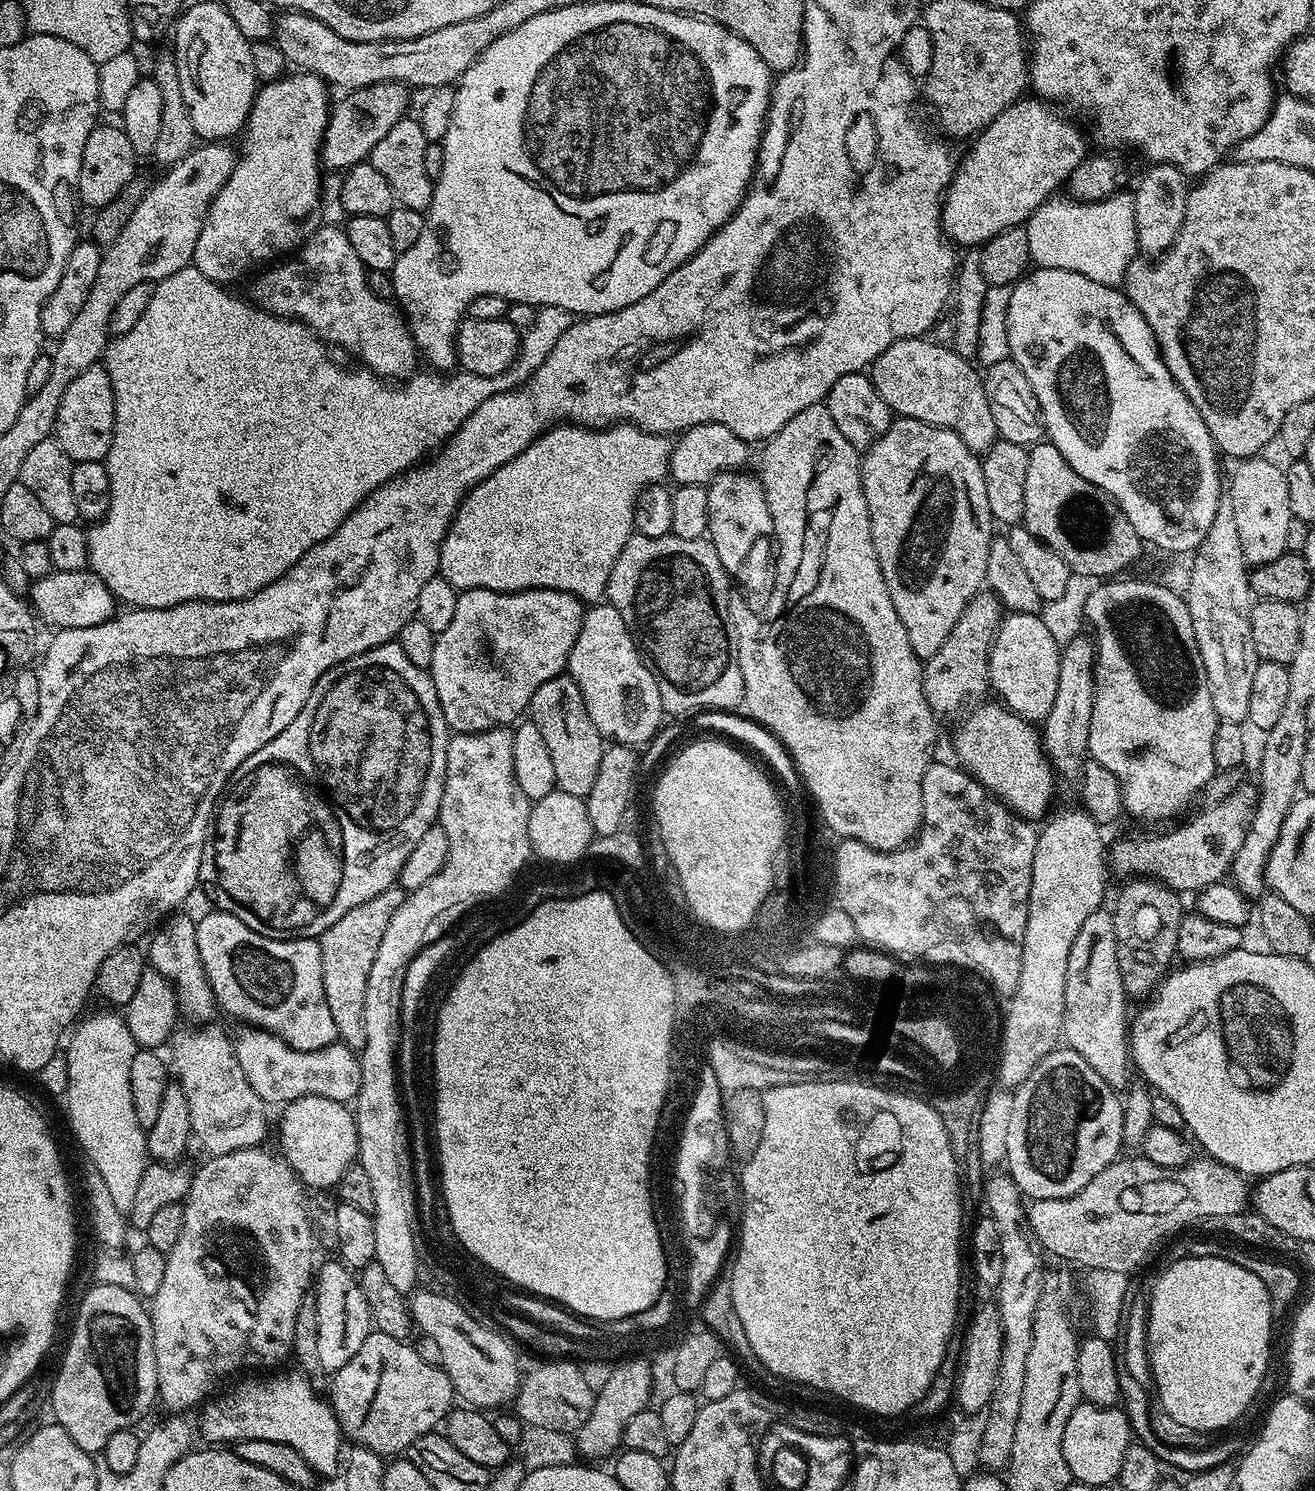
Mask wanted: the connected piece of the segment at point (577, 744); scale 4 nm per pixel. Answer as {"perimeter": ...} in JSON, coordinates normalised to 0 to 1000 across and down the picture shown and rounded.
{"perimeter":[[[427,452],[418,455],[418,457],[412,457],[405,469],[403,482],[409,490],[412,490],[412,495],[418,502],[424,529],[446,535],[452,528],[452,522],[455,522],[455,514],[458,512],[461,497],[455,492],[452,484],[449,484],[443,463],[440,463],[435,454]]]}

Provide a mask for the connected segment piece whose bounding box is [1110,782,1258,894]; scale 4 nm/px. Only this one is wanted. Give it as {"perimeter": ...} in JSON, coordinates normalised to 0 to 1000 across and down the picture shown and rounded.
{"perimeter":[[[944,525],[935,535],[919,539],[913,547],[897,553],[889,561],[873,561],[871,563],[852,563],[844,569],[844,582],[853,589],[872,588],[880,590],[897,600],[911,600],[917,594],[929,592],[935,587],[944,562],[948,562],[952,543],[955,541],[954,525]]]}

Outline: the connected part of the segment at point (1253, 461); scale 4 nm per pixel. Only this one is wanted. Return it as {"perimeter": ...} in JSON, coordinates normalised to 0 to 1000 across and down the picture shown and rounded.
{"perimeter":[[[946,307],[937,317],[937,323],[933,323],[932,332],[935,334],[935,339],[938,339],[938,350],[941,352],[941,361],[944,361],[944,372],[950,379],[969,377],[969,374],[976,373],[979,370],[978,357],[983,349],[981,345],[981,331],[978,327],[976,314],[962,307]]]}

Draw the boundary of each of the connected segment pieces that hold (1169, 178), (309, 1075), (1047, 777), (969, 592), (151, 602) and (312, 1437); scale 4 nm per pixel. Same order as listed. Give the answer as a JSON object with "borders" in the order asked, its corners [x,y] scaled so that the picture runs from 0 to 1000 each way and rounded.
{"borders":[[[[877,110],[871,114],[861,129],[864,162],[871,172],[879,173],[890,165],[896,154],[899,154],[901,137],[903,135],[903,121],[892,110]]],[[[183,690],[177,703],[187,724],[202,741],[216,742],[228,736],[242,735],[259,740],[267,740],[275,730],[273,708],[260,699],[243,704],[227,705],[201,690]]],[[[743,471],[732,481],[734,483],[728,487],[727,492],[724,494],[729,514],[738,519],[760,539],[779,550],[788,551],[796,548],[805,521],[794,504],[792,492],[789,489],[787,491],[785,489],[787,488],[783,484],[778,483],[773,478],[769,478],[763,471],[748,471]]],[[[685,279],[679,281],[674,291],[671,291],[671,294],[665,295],[656,304],[654,310],[654,320],[662,345],[665,372],[668,372],[668,380],[671,382],[671,388],[674,388],[674,393],[677,396],[677,404],[680,404],[680,409],[683,409],[683,414],[686,414],[686,420],[689,420],[689,428],[692,428],[692,433],[695,439],[700,444],[706,443],[708,440],[713,439],[713,436],[716,436],[716,431],[722,428],[722,423],[725,423],[732,409],[735,409],[735,406],[750,392],[748,386],[753,366],[756,362],[756,356],[754,357],[756,349],[753,345],[753,336],[750,334],[750,321],[747,318],[746,307],[739,303],[738,299],[735,299],[735,296],[732,296],[732,294],[725,291],[725,288],[719,288],[710,284],[698,283],[695,280]]],[[[144,178],[135,181],[132,184],[129,184],[125,188],[121,188],[116,192],[116,199],[111,205],[111,209],[108,210],[108,213],[105,213],[105,217],[102,218],[102,221],[96,221],[96,224],[92,225],[85,225],[83,227],[82,233],[79,235],[78,243],[80,248],[84,251],[84,259],[87,262],[87,291],[84,296],[84,302],[81,307],[81,313],[82,315],[82,320],[84,321],[84,339],[79,348],[75,349],[72,353],[66,355],[67,358],[67,377],[69,383],[72,384],[75,388],[78,388],[78,390],[81,390],[81,393],[84,396],[86,400],[92,406],[100,406],[100,408],[129,408],[129,406],[135,406],[138,404],[144,404],[145,402],[162,402],[163,404],[170,404],[172,402],[186,402],[188,400],[192,400],[196,396],[199,396],[202,393],[205,393],[205,390],[208,390],[211,388],[214,388],[220,382],[225,379],[227,374],[230,374],[230,372],[233,372],[233,369],[236,369],[242,364],[245,364],[248,361],[251,361],[251,358],[254,358],[257,355],[257,353],[260,353],[260,350],[265,345],[271,341],[271,340],[280,333],[284,329],[287,329],[291,325],[299,322],[300,320],[310,317],[311,314],[319,312],[321,307],[326,305],[325,300],[332,302],[335,300],[348,288],[351,286],[351,283],[354,283],[354,280],[357,280],[357,278],[360,278],[360,275],[363,272],[367,272],[367,270],[370,267],[373,267],[379,263],[385,263],[387,260],[393,260],[402,255],[408,248],[414,243],[418,237],[418,235],[421,235],[421,232],[424,229],[424,227],[427,224],[430,224],[432,219],[437,217],[435,210],[427,208],[427,207],[414,207],[411,206],[408,210],[408,215],[405,219],[400,221],[395,227],[395,236],[392,239],[392,243],[386,247],[386,249],[380,252],[364,252],[363,251],[357,251],[352,248],[347,248],[341,251],[335,251],[332,248],[317,249],[316,251],[310,253],[307,257],[296,256],[294,254],[285,252],[284,250],[280,249],[276,245],[270,245],[271,247],[261,247],[251,235],[250,231],[247,231],[233,217],[228,217],[227,215],[221,215],[218,212],[209,212],[207,209],[203,209],[195,206],[191,201],[183,199],[176,199],[173,197],[173,192],[168,192],[164,188],[157,186],[157,184],[154,184],[149,179]]],[[[221,919],[217,923],[198,922],[195,926],[186,926],[177,934],[168,939],[161,938],[151,945],[151,963],[161,970],[176,970],[187,965],[202,965],[204,967],[222,970],[237,984],[240,989],[256,989],[260,982],[260,961],[252,942],[249,938],[240,936],[241,932],[233,923]]]]}

